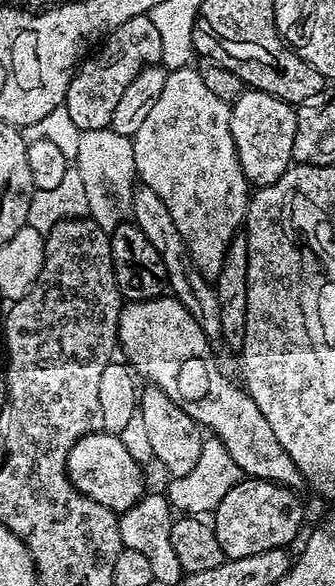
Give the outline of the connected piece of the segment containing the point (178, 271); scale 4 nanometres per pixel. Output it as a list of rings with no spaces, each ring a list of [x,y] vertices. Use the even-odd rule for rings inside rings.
[[[140,184],[133,189],[130,218],[146,234],[146,238],[154,244],[154,248],[158,250],[158,256],[161,257],[167,274],[166,282],[170,290],[172,286],[171,293],[192,313],[193,318],[196,319],[196,322],[202,328],[202,332],[209,340],[219,339],[218,300],[213,283],[209,279],[203,278],[195,266],[192,265],[192,260],[188,257],[186,244],[182,240],[166,204],[160,199],[158,192],[154,192],[154,188]]]

